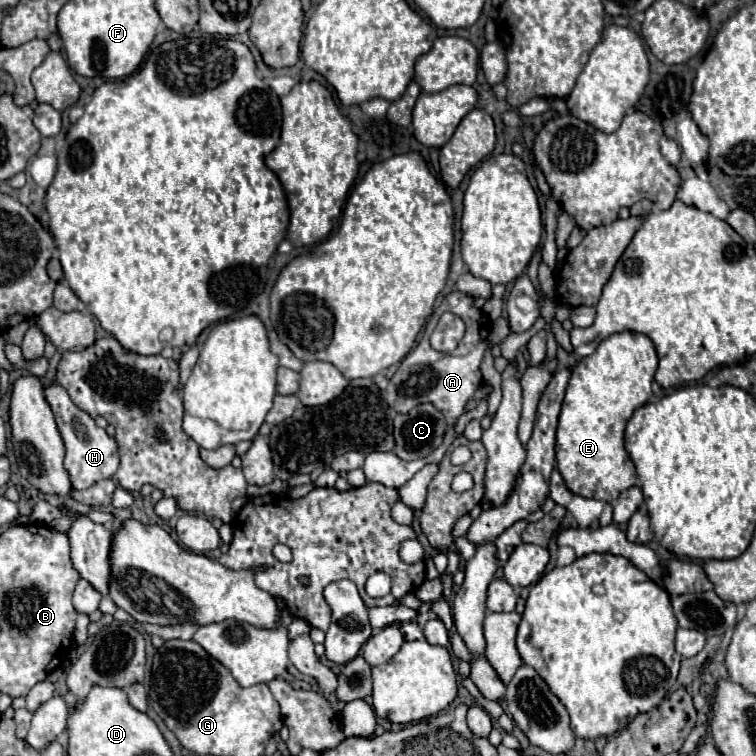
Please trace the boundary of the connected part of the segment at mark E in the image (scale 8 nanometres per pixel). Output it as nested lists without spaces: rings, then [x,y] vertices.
[[[638,332],[608,336],[594,354],[576,364],[556,432],[556,464],[572,494],[614,502],[620,492],[634,486],[636,470],[624,448],[624,428],[632,412],[650,400],[656,368],[654,344]]]

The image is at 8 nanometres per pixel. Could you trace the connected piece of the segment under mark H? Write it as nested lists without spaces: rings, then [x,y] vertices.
[[[52,384],[44,390],[46,394],[46,400],[54,412],[54,418],[56,418],[56,426],[58,426],[58,432],[64,440],[64,446],[66,446],[66,456],[64,456],[64,468],[68,470],[70,478],[72,478],[72,486],[76,490],[84,490],[84,488],[90,488],[94,482],[98,480],[104,480],[104,478],[112,478],[114,472],[118,470],[118,444],[112,436],[108,436],[108,432],[104,428],[98,428],[94,424],[94,420],[90,418],[90,414],[86,414],[84,410],[76,408],[68,396],[68,392],[58,386],[58,384]]]

